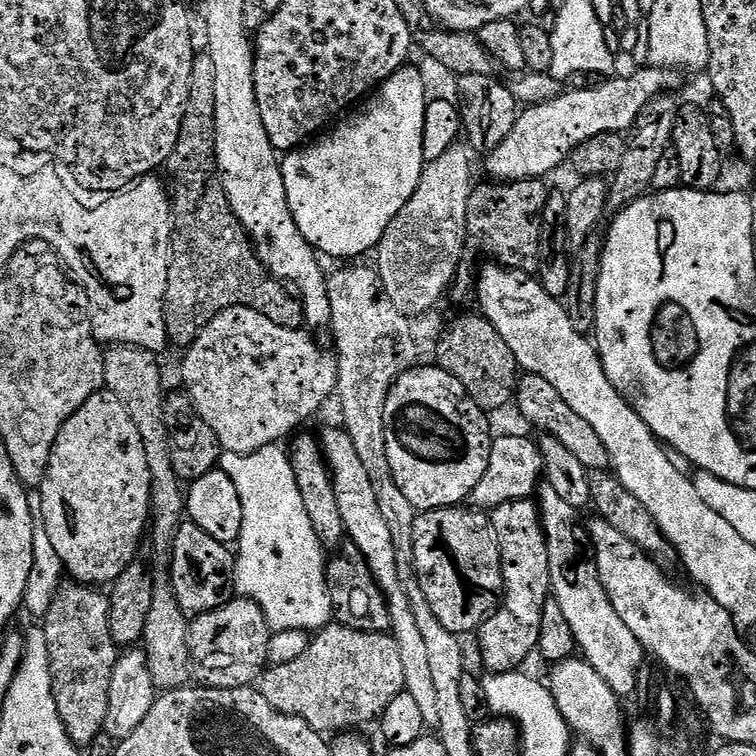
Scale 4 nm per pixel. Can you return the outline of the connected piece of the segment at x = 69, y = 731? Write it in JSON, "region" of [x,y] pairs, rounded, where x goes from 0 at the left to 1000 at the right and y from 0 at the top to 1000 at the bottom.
{"region":[[[99,770],[81,771],[79,779],[71,786],[71,796],[66,796],[66,807],[56,817],[56,829],[61,839],[61,854],[66,860],[66,897],[69,898],[69,911],[71,913],[71,929],[77,934],[77,950],[82,950],[82,960],[87,971],[102,991],[111,992],[123,985],[132,970],[136,970],[138,956],[140,955],[140,934],[146,934],[146,897],[151,892],[151,881],[156,866],[156,853],[151,849],[146,839],[146,802],[143,788],[131,776],[103,772]]]}

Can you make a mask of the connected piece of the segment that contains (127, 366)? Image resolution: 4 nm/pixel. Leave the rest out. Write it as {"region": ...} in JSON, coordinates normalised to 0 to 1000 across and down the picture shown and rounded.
{"region":[[[156,455],[138,466],[136,512],[149,519],[160,529],[161,537],[177,553],[183,574],[188,574],[188,590],[193,590],[193,611],[198,616],[201,634],[201,681],[198,684],[198,714],[206,724],[204,739],[204,796],[198,796],[198,813],[193,816],[193,833],[188,860],[196,872],[198,892],[208,911],[226,913],[241,910],[250,903],[254,872],[249,858],[250,816],[235,802],[235,791],[225,771],[225,731],[228,718],[239,693],[246,688],[246,646],[230,627],[230,611],[225,611],[225,585],[222,565],[217,552],[220,512],[217,497],[212,493],[208,467],[194,466],[192,460],[179,460],[171,455]]]}

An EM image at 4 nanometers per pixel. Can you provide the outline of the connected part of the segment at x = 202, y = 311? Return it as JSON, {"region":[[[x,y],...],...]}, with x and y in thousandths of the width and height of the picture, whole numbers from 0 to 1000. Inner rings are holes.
{"region":[[[272,71],[261,73],[257,93],[251,93],[251,130],[246,135],[235,193],[230,193],[230,204],[225,204],[220,218],[225,254],[257,254],[249,265],[226,265],[228,336],[222,347],[217,425],[229,456],[253,455],[284,418],[310,405],[341,410],[341,415],[352,415],[352,421],[368,426],[368,431],[401,435],[405,429],[401,401],[354,361],[341,341],[328,306],[324,302],[312,304],[317,296],[310,294],[317,294],[317,290],[307,280],[283,280],[283,275],[307,278],[307,274],[291,247],[283,205],[282,119],[283,82],[278,82]],[[265,270],[272,278],[259,278]]]}

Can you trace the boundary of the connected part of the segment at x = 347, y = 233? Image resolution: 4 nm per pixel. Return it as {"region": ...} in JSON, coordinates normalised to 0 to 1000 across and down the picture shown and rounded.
{"region":[[[545,89],[526,91],[480,134],[479,140],[455,156],[462,159],[451,157],[433,177],[374,208],[370,224],[384,283],[389,283],[389,294],[399,315],[405,315],[405,320],[430,340],[491,335],[503,321],[505,310],[511,310],[511,299],[521,294],[526,278],[532,278],[532,272],[542,267],[548,251],[553,251],[563,216],[558,204],[558,167],[569,127],[561,123],[560,98]]]}

